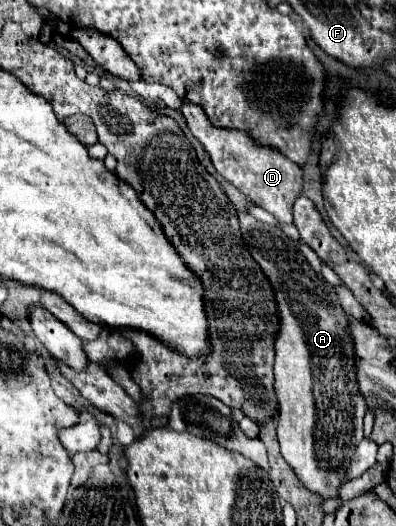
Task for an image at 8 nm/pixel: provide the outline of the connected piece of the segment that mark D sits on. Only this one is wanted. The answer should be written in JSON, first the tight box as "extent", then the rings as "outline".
{"extent":[180,102,302,224],"outline":[[[183,102],[180,108],[192,134],[204,144],[214,168],[232,182],[238,190],[242,190],[256,206],[268,210],[282,224],[292,224],[292,206],[296,198],[302,194],[302,170],[298,164],[288,160],[278,150],[260,146],[248,134],[240,130],[224,130],[210,124],[204,110],[197,104]]]}

